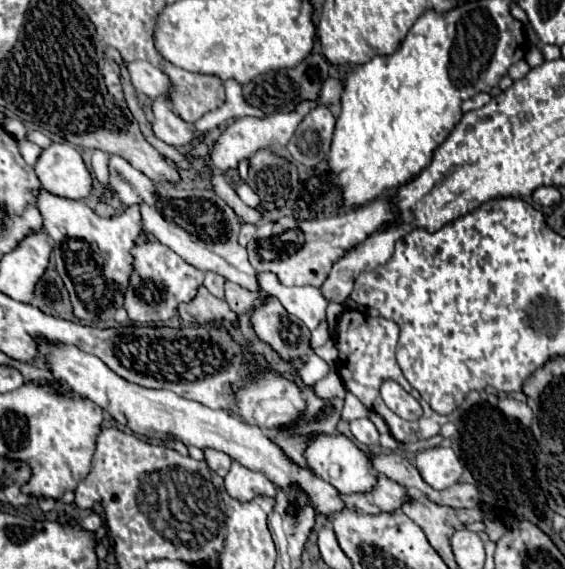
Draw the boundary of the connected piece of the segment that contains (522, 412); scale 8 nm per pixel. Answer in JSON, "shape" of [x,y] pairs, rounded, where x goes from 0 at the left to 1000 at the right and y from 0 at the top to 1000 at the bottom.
{"shape":[[[883,698],[883,719],[901,733],[919,736],[926,747],[936,747],[940,736],[943,736],[943,726],[940,726],[936,712],[926,708],[926,705],[904,701],[904,698]]]}

